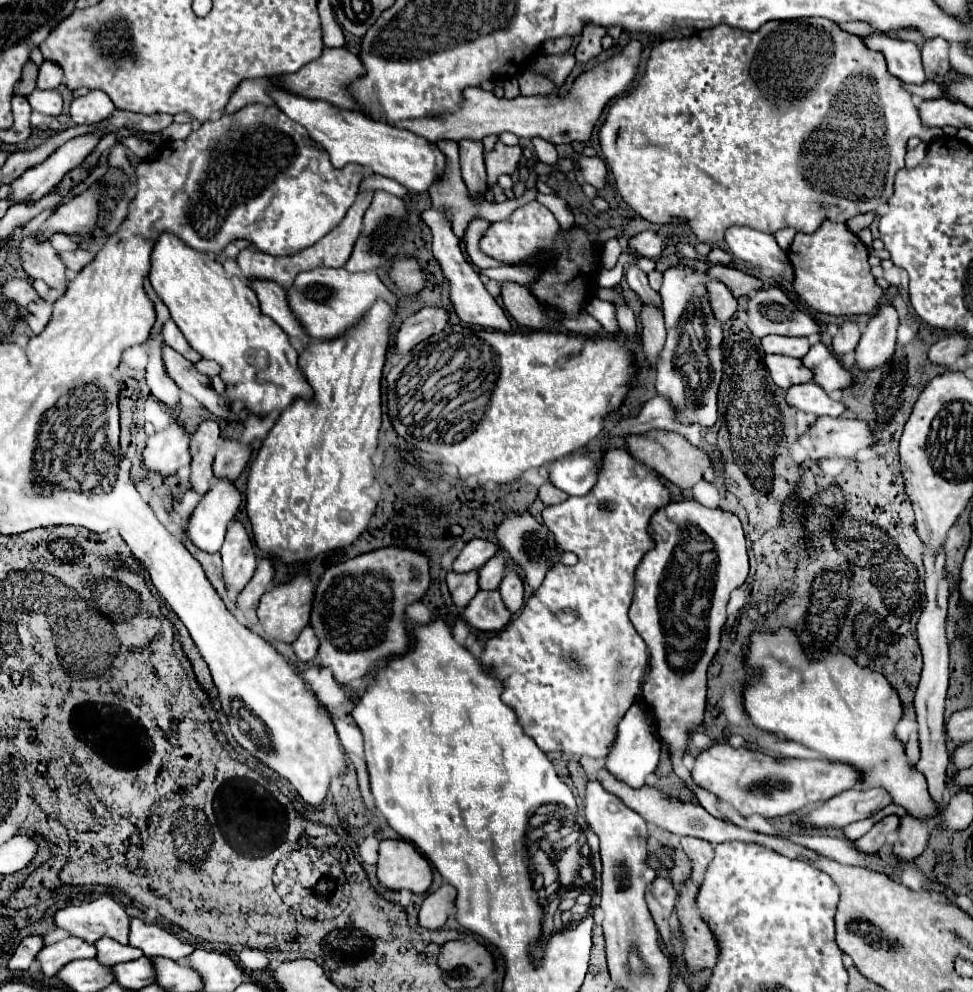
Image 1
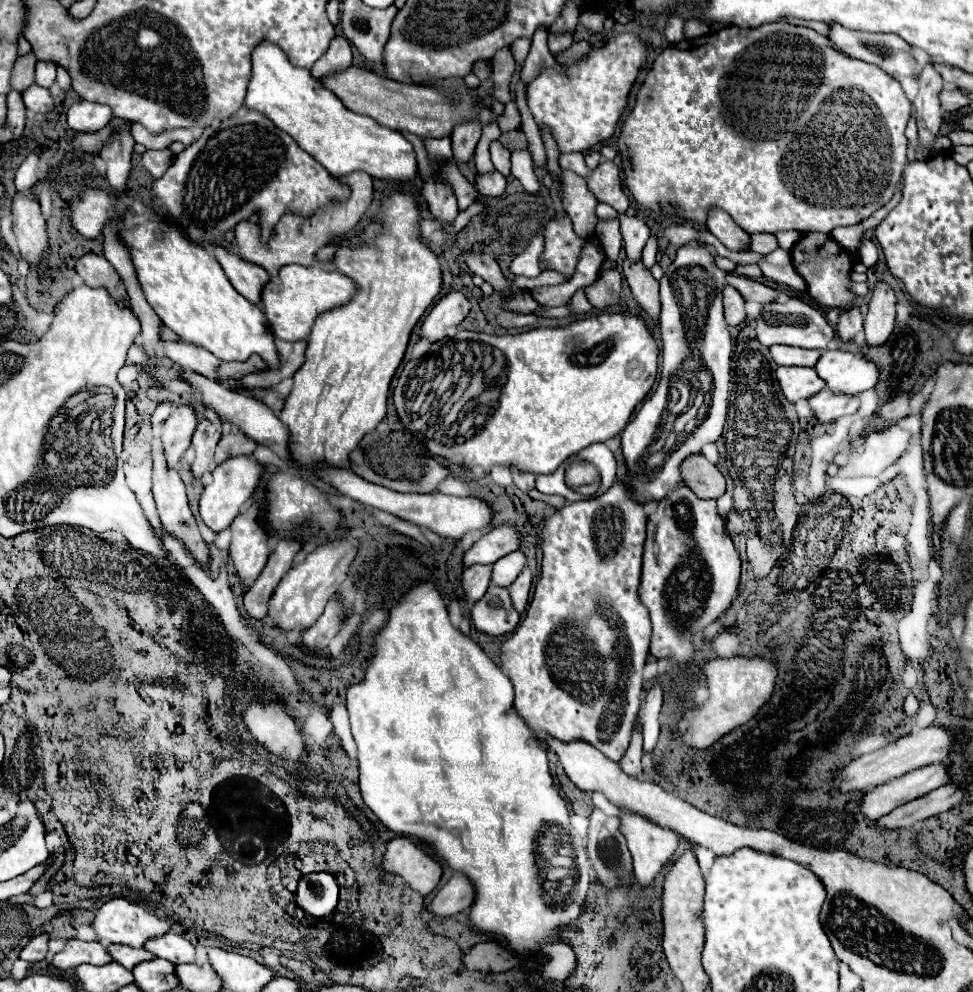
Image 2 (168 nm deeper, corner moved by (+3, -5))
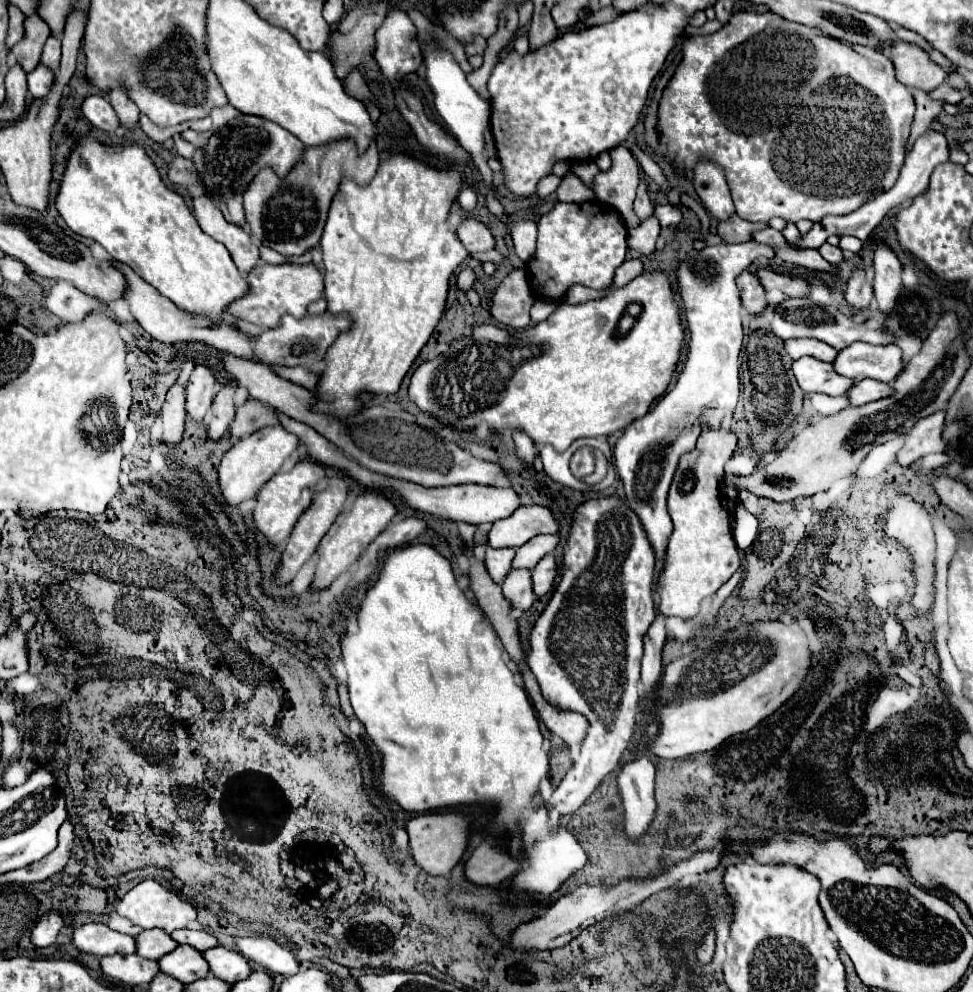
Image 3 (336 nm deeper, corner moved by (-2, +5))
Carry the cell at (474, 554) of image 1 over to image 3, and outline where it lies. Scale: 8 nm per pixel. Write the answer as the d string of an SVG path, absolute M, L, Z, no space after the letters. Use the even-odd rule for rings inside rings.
M521 505L513 511L513 515L499 519L493 523L487 543L489 547L521 547L531 537L541 533L557 533L557 521L553 519L547 507L539 505Z

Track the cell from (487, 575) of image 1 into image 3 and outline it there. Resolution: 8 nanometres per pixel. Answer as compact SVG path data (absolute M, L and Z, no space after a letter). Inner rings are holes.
M537 535L521 545L513 559L513 569L533 569L537 561L557 547L557 535Z

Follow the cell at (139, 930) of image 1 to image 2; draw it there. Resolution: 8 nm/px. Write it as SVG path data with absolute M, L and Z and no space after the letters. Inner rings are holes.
M166 933L162 937L150 939L144 947L148 951L152 951L156 957L168 959L168 961L172 961L176 965L194 963L194 959L196 959L194 945L188 939L184 939L180 935L174 935L174 933Z

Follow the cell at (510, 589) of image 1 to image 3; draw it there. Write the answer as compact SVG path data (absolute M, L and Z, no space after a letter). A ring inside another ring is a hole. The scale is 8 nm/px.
M553 553L545 555L533 569L531 569L531 581L533 581L533 593L545 595L555 581L555 573L557 573L557 565L555 565L555 557Z

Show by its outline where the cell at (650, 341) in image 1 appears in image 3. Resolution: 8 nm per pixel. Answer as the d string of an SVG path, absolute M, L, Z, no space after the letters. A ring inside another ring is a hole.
M649 217L649 221L643 221L639 227L629 229L627 233L627 247L641 257L649 257L655 253L655 241L659 237L659 221L655 217Z

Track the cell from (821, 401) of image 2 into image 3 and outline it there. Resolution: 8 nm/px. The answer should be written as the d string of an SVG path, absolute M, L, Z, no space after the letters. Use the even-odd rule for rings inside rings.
M861 379L851 385L851 389L845 393L849 399L849 405L865 405L869 401L875 401L877 397L885 397L889 393L889 385L873 379Z

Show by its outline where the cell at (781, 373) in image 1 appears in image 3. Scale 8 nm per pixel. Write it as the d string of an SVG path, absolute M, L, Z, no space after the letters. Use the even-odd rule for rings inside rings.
M801 357L793 361L793 373L799 387L805 393L827 393L827 395L845 395L853 379L845 379L833 371L831 363L817 361L813 357Z

